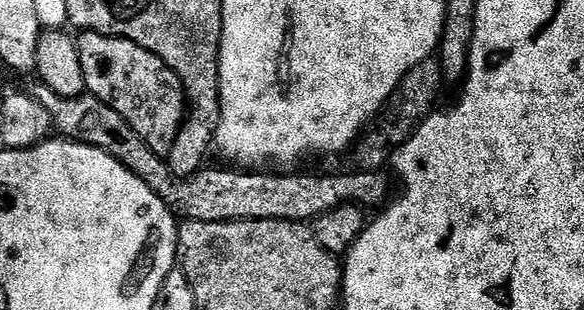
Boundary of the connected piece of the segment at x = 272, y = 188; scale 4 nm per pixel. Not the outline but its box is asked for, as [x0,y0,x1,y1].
[29,82,391,222]

